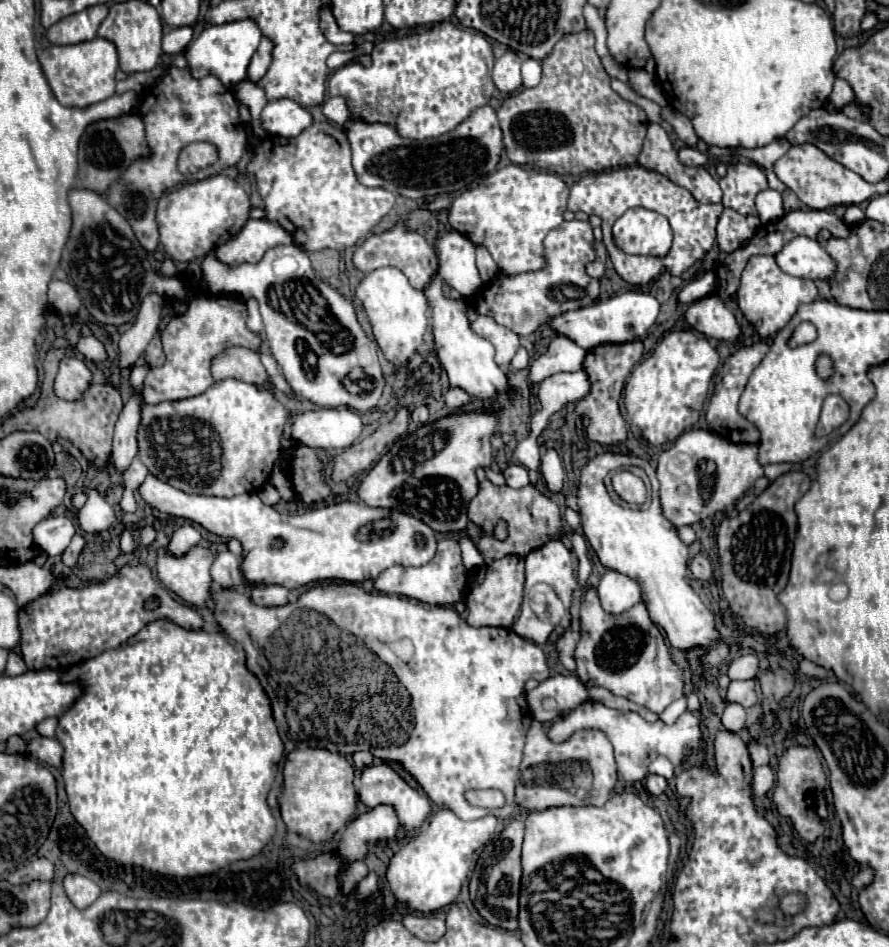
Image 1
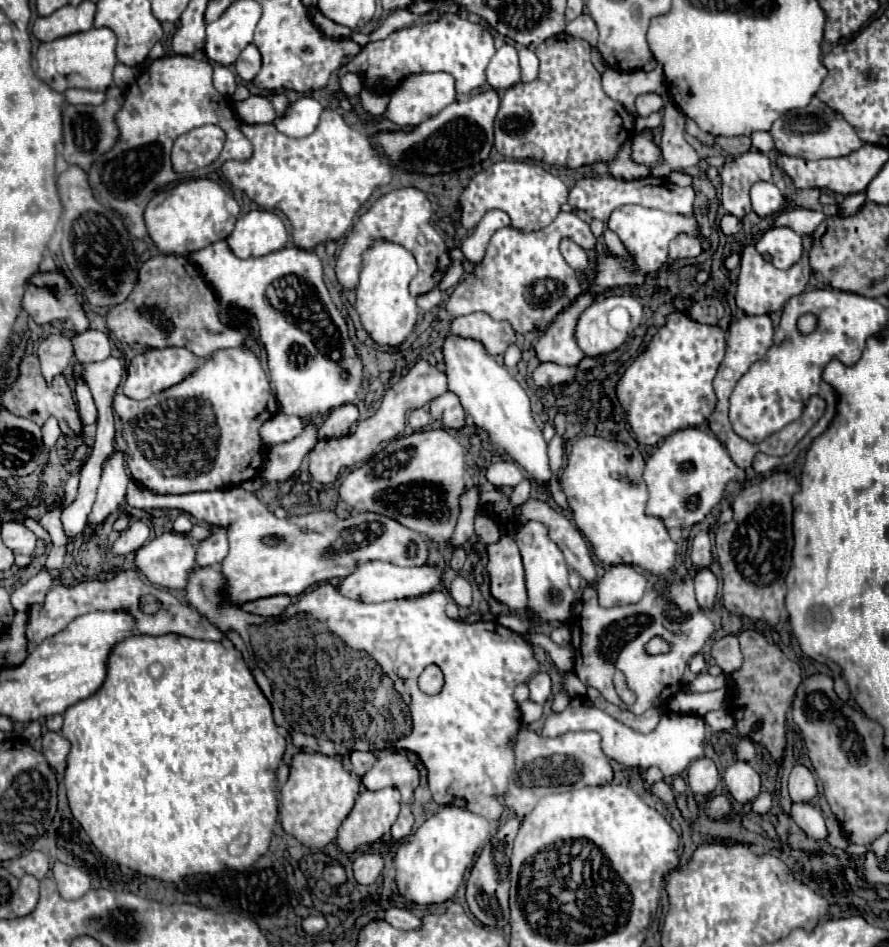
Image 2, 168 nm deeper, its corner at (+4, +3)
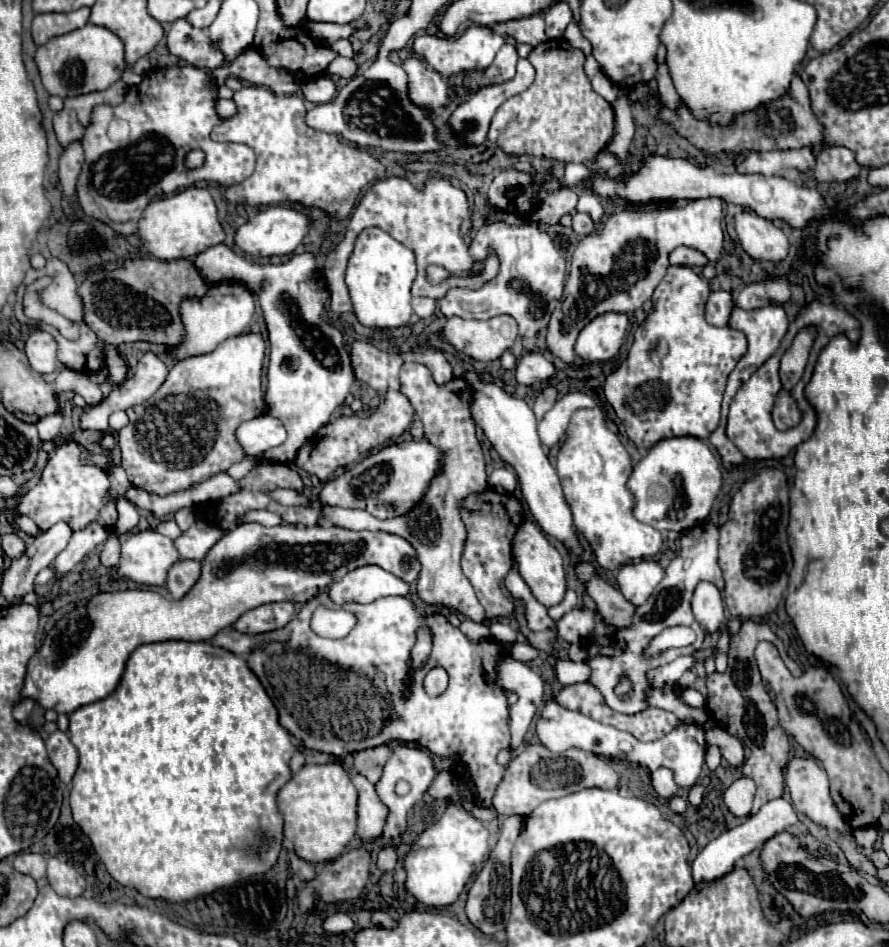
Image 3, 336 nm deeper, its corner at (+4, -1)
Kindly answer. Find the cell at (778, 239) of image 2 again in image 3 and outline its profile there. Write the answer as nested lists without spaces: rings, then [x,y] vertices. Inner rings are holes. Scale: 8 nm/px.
[[[743,211],[735,217],[735,231],[741,247],[753,259],[783,261],[789,255],[789,241],[785,233],[753,211]]]

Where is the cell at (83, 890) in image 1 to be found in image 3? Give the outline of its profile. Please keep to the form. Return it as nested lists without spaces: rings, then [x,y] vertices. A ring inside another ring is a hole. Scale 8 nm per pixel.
[[[49,857],[47,861],[47,879],[51,883],[51,887],[55,889],[57,895],[61,897],[79,897],[85,893],[85,879],[67,863],[61,863],[55,857]]]

